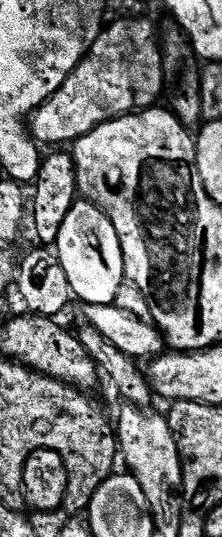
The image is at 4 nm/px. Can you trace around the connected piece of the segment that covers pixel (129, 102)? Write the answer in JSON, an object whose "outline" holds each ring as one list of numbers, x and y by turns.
{"outline":[[148,21,105,24,98,39,66,79,66,83,62,83,56,94,39,105,32,114,32,140,44,147,67,146,115,117,155,106,159,102,156,100,161,100,163,91,164,72,157,26,152,26]]}

